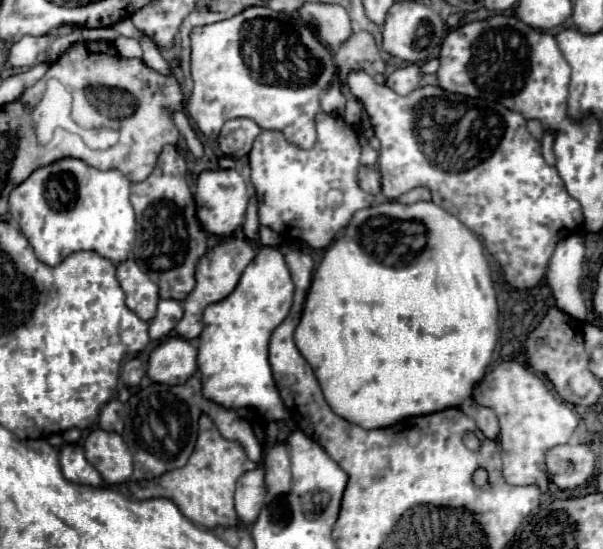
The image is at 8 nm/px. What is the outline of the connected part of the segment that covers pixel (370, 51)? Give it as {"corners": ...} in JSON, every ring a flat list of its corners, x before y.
{"corners":[[354,33,346,43,342,43,334,55,340,73,348,75,352,71,364,71,368,75,384,73,386,65,380,57,376,41,370,33]]}

